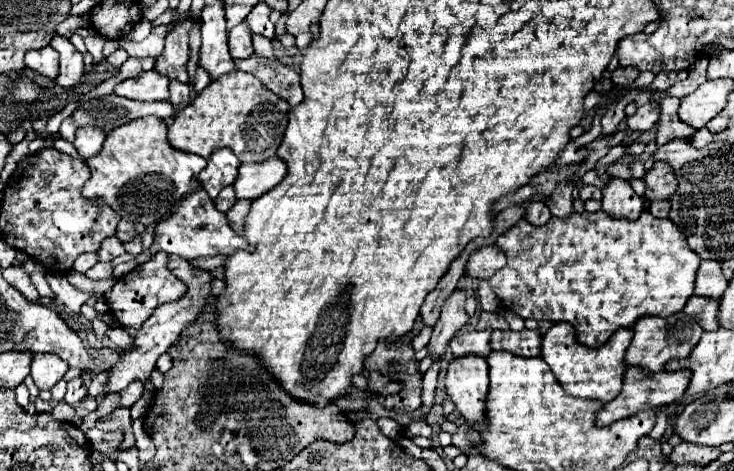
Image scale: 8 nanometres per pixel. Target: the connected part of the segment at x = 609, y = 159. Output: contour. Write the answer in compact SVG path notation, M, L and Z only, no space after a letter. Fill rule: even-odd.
M621 143L620 145L612 147L612 149L610 149L610 151L596 163L595 168L598 169L608 166L620 159L625 152L623 146L625 145Z

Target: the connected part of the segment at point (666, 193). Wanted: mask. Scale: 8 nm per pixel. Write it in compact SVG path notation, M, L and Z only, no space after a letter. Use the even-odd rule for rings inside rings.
M656 161L652 165L652 169L646 171L644 183L646 183L646 197L650 201L672 197L676 191L676 185L678 185L676 175L666 161Z

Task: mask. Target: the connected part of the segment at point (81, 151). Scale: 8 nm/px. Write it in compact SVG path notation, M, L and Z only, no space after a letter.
M78 129L74 147L82 159L90 159L102 149L104 139L106 133L100 133L100 129Z

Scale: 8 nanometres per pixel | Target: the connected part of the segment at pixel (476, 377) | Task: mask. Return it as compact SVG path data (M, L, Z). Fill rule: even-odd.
M460 357L460 361L452 361L448 365L448 373L446 373L446 393L450 395L450 399L454 401L456 409L462 413L462 417L470 423L476 423L480 427L486 425L486 397L488 397L488 363L482 357Z

